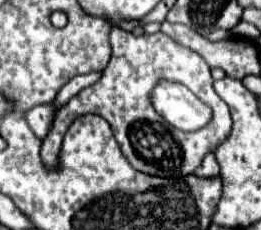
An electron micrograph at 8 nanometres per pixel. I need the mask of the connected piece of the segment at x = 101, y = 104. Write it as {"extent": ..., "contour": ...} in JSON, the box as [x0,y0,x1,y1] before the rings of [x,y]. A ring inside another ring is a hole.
{"extent":[41,27,231,177],"contour":[[[113,27],[111,31],[111,47],[113,55],[107,67],[103,69],[97,83],[79,91],[73,99],[69,99],[55,117],[53,129],[41,143],[41,161],[47,169],[57,169],[61,165],[61,143],[73,119],[85,113],[101,115],[113,129],[113,135],[129,159],[129,163],[143,173],[157,175],[157,177],[177,177],[177,175],[193,175],[195,169],[201,165],[207,153],[213,153],[215,147],[221,145],[229,137],[231,131],[231,115],[225,101],[213,89],[211,69],[201,55],[195,51],[175,43],[171,37],[165,37],[161,31],[153,35],[135,35]],[[159,79],[169,79],[183,83],[197,95],[203,103],[207,103],[213,111],[213,119],[201,127],[199,131],[185,133],[169,127],[165,119],[153,109],[149,101],[149,93]]]}

